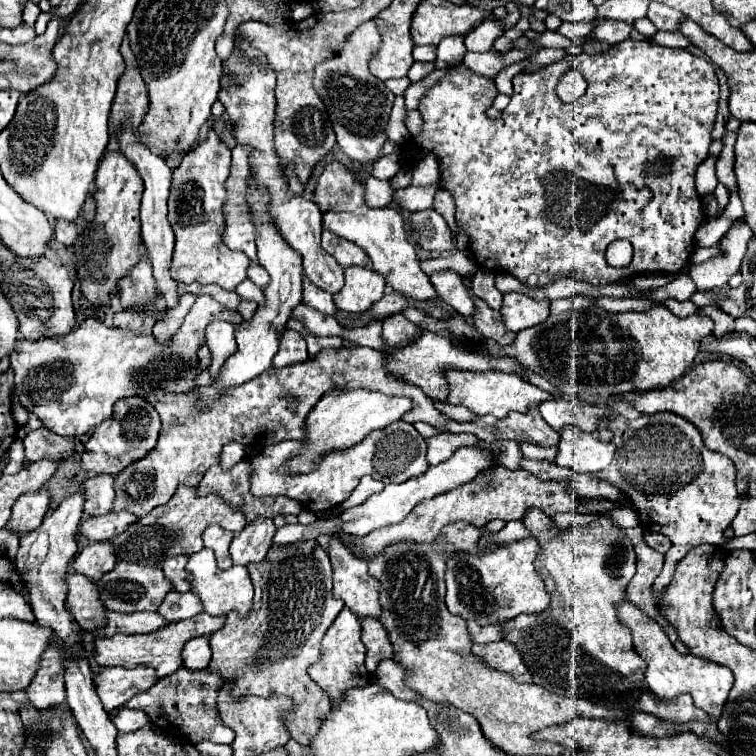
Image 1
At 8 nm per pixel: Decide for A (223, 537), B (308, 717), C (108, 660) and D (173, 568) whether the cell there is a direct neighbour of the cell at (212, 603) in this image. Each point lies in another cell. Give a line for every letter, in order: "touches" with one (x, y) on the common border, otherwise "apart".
A: touches (215, 558)
B: touches (252, 597)
C: touches (213, 615)
D: touches (187, 574)

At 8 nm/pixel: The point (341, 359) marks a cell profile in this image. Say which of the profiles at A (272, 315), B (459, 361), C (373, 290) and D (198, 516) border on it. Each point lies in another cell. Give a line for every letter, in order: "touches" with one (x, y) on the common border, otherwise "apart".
A: touches (246, 381)
B: touches (407, 380)
C: apart
D: touches (170, 497)

